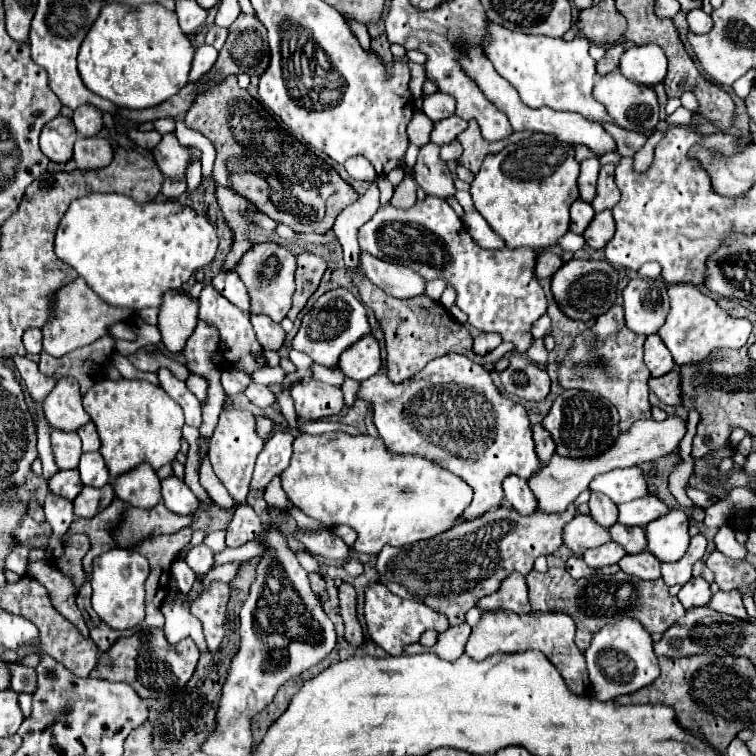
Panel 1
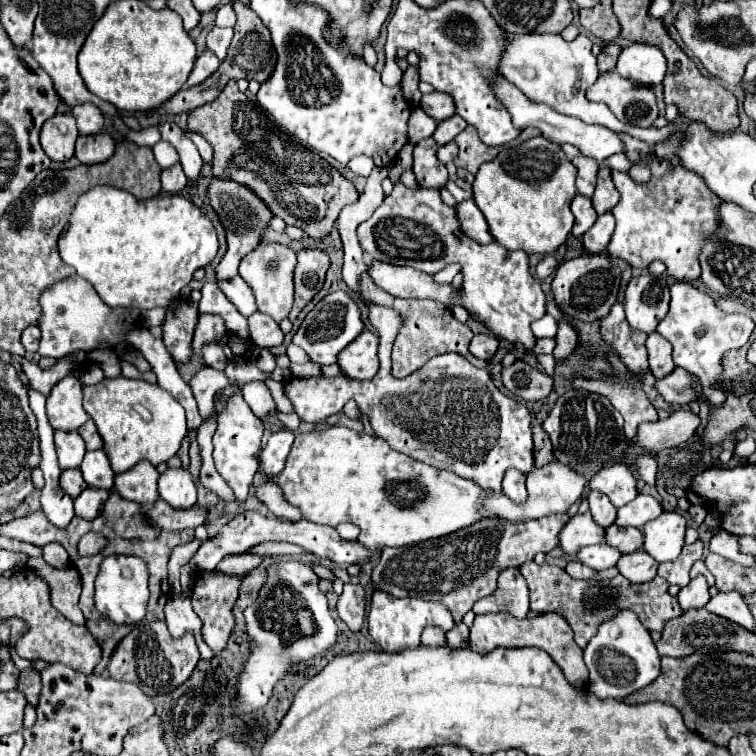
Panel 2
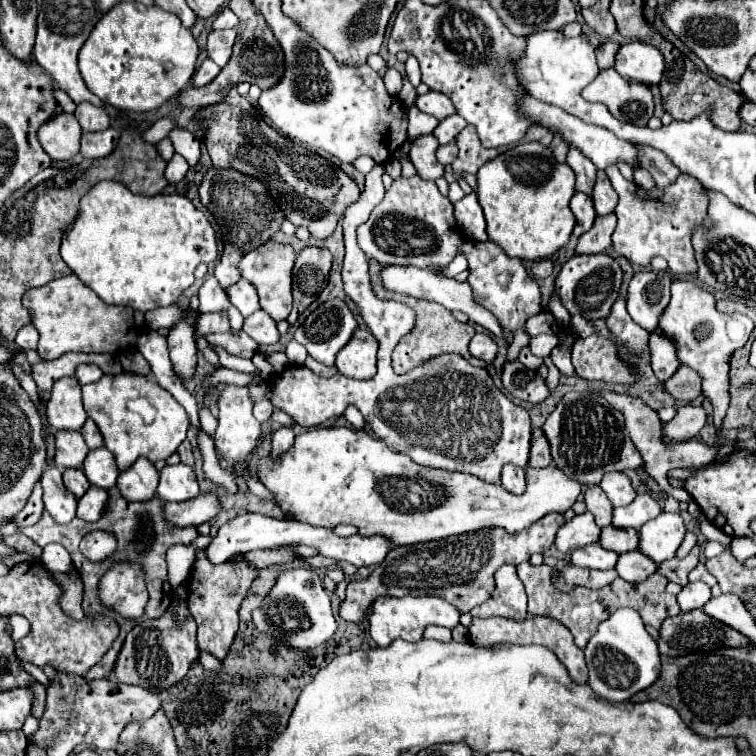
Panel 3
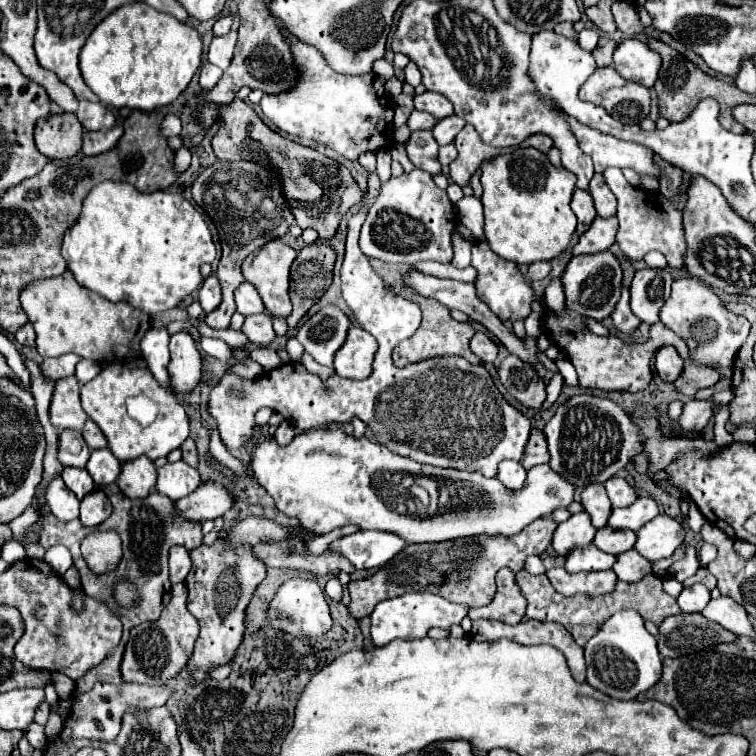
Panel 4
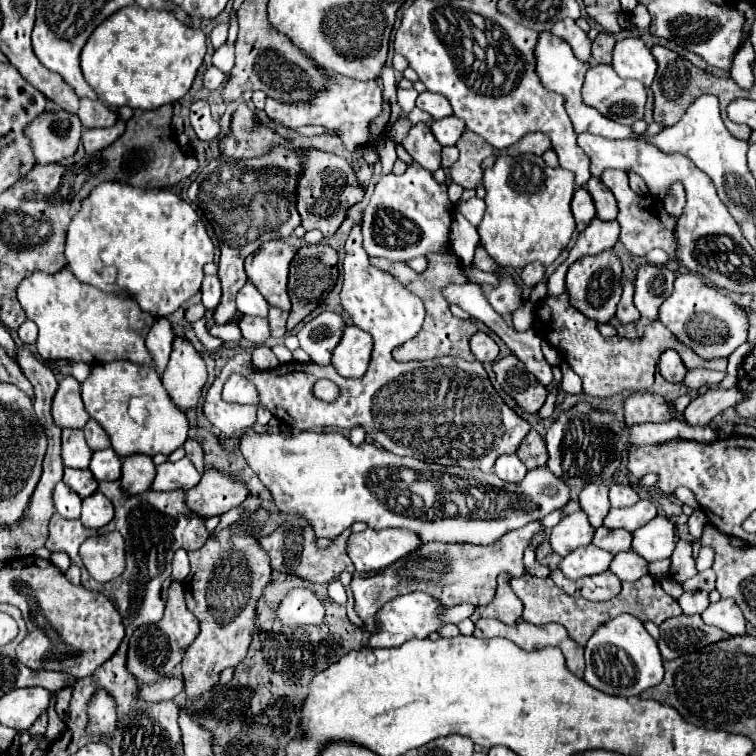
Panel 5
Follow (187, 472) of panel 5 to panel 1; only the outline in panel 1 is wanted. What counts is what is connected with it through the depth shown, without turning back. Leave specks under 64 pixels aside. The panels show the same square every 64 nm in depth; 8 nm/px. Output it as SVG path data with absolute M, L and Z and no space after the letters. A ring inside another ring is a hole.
M176 476L162 480L162 500L168 510L180 516L194 516L200 504L192 490Z

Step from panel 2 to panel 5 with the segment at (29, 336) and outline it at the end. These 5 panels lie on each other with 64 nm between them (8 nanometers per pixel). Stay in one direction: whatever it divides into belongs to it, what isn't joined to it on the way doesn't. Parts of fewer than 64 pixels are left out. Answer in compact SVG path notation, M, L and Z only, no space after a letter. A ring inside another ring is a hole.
M26 320L20 328L18 328L18 338L20 338L20 342L22 344L34 344L36 342L36 324L34 322L30 322L30 320Z

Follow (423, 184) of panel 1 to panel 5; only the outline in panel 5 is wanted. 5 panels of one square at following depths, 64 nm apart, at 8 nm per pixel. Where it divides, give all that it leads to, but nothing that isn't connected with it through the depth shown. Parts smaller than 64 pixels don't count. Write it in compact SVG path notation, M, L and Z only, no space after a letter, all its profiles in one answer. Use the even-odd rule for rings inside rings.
M426 124L412 126L412 130L408 132L402 146L414 158L414 162L424 166L426 170L436 172L440 168L440 150L442 150L442 146L434 138L430 126L426 126Z

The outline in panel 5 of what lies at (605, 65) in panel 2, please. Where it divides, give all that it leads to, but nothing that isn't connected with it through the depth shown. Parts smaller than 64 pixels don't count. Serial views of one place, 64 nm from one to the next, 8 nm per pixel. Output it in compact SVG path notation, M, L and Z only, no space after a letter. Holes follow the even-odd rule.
M600 32L598 38L592 44L592 62L594 64L610 64L614 44L616 44L616 40L614 40L612 34Z

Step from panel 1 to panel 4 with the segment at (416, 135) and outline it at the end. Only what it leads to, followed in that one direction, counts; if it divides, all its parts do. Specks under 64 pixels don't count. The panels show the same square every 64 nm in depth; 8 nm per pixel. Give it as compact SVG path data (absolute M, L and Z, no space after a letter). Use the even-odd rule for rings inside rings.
M414 109L409 116L407 125L411 132L415 132L419 130L432 130L432 126L434 126L436 122L438 122L438 120L432 118L427 112Z

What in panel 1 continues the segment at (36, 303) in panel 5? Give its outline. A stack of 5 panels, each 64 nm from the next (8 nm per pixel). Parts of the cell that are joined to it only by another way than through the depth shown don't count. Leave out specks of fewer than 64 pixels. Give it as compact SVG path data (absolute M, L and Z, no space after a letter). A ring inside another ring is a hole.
M82 278L74 280L70 286L64 286L56 292L56 316L48 320L44 326L44 352L50 356L64 356L76 348L82 348L86 344L92 344L100 336L108 334L108 326L116 322L124 322L128 316L126 308L114 308L112 304L104 302L96 292L92 292ZM116 310L118 310L118 320L116 320Z

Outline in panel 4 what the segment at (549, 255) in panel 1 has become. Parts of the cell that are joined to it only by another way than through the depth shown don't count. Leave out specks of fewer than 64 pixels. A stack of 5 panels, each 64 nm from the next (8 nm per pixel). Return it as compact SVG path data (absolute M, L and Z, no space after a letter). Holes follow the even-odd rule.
M532 262L528 268L528 280L542 280L550 274L550 262Z

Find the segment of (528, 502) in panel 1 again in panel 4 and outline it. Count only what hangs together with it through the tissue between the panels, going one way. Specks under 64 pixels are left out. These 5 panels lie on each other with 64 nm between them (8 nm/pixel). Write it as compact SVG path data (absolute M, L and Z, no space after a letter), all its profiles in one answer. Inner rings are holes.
M512 460L500 462L498 480L510 490L520 490L524 486L524 480L526 480L526 470L520 462L512 462Z

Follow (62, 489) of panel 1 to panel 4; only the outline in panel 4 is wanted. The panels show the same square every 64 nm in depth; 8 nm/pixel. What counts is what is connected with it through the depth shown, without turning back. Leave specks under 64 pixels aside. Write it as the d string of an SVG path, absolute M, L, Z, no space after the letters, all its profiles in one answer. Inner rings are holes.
M64 468L62 478L64 478L64 484L76 494L78 500L82 500L88 492L94 490L94 482L90 474L82 468Z

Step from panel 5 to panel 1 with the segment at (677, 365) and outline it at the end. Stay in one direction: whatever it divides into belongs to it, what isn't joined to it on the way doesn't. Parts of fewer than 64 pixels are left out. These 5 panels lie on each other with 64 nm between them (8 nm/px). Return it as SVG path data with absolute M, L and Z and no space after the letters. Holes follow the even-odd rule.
M652 334L646 338L644 344L644 364L648 366L652 376L664 376L674 368L674 360L670 350L664 346L662 338L658 334Z

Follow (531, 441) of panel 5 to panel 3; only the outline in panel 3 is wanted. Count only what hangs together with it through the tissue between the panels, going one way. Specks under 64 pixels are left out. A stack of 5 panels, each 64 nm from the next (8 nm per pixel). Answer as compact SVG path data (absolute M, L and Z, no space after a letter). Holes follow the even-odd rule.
M534 428L532 430L532 448L530 448L530 466L532 468L544 468L548 464L552 464L548 438L544 436L542 428Z

